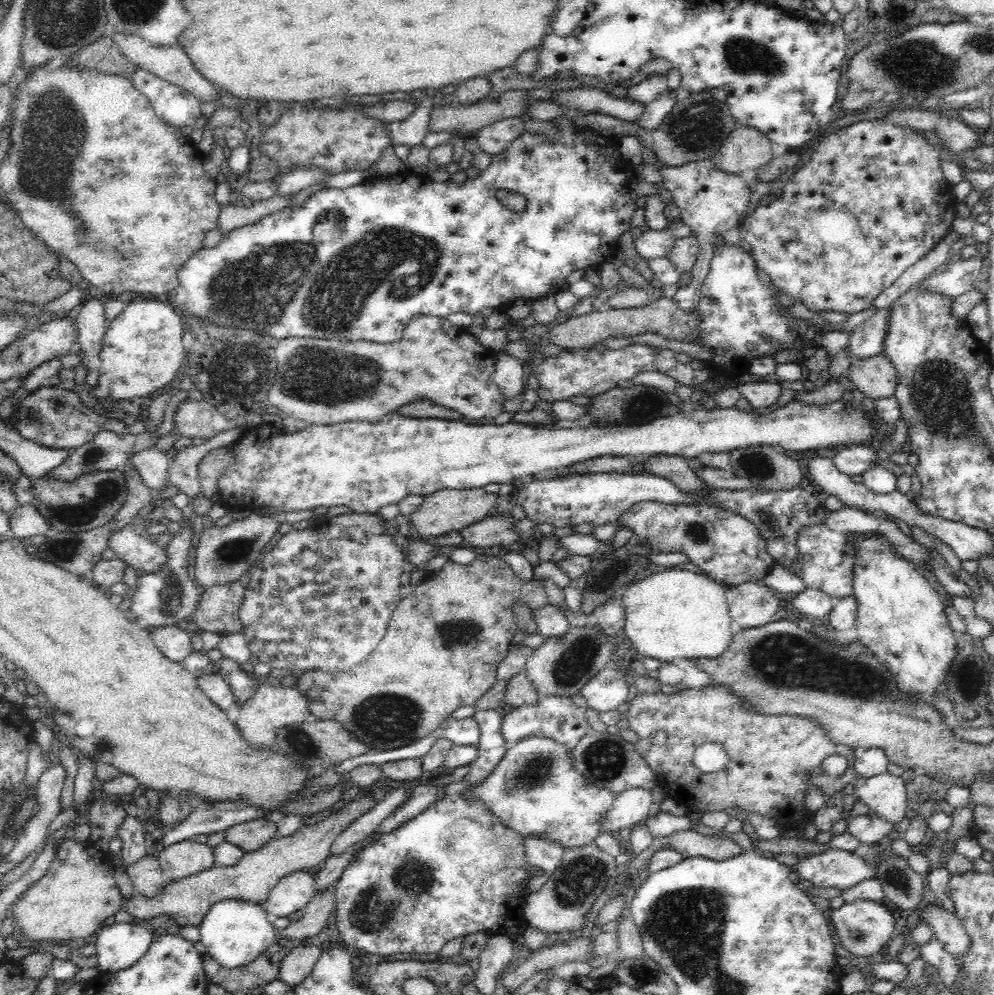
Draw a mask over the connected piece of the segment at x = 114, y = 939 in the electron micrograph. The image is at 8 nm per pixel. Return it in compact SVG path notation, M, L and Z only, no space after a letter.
M115 923L98 931L95 946L100 972L116 972L136 964L152 944L155 931L148 925Z

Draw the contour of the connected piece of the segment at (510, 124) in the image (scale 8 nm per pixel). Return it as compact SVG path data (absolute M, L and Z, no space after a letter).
M521 117L506 118L505 120L488 124L486 128L471 134L478 145L488 155L501 154L508 146L525 132Z

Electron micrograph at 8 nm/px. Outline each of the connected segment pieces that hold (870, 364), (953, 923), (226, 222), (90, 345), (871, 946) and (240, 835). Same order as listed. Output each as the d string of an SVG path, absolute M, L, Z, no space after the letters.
M884 353L852 361L845 371L848 387L856 388L872 398L888 398L895 394L896 368Z
M933 903L923 907L920 923L932 929L932 936L938 939L944 950L954 958L964 956L970 950L970 937L962 921L950 907L940 908Z
M276 193L272 198L255 202L248 208L235 204L224 206L219 212L216 228L226 236L236 228L254 224L264 216L290 206L292 195L292 193L287 195Z
M94 292L91 298L84 300L74 315L79 333L75 348L80 348L84 356L98 355L108 323L104 317L104 303L100 301L99 293Z
M855 900L844 903L841 907L833 909L829 920L832 920L832 936L837 939L840 946L854 956L874 956L890 942L890 936L894 932L893 908L886 903L878 903L870 900Z
M268 818L252 819L235 824L225 830L225 841L241 848L246 853L264 846L276 838L277 823Z

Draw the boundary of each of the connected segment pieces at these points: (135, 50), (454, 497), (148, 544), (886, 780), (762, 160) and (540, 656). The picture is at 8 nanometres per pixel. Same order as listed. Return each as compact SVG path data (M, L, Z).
M117 32L112 34L112 37L122 54L133 65L138 65L141 69L151 72L162 80L189 90L195 97L195 100L200 101L201 104L204 102L215 103L219 100L216 86L208 82L196 68L194 68L190 57L186 54L186 51L184 51L182 46L164 48L163 46L148 44L139 36L134 36L133 34L121 34L121 32L120 34L117 34Z
M484 487L466 490L442 489L425 496L422 505L411 514L408 520L422 538L442 536L451 530L462 530L490 516L490 513L495 511L494 506L498 496L498 493L488 493Z
M132 523L127 524L122 530L118 530L118 532L114 532L114 534L110 536L108 548L114 551L116 557L123 560L126 565L141 570L143 575L160 572L160 570L166 566L166 560L168 560L166 547L161 548L157 543L150 541L147 535L141 531L141 528Z
M886 771L870 778L855 778L853 783L855 796L882 820L896 824L908 816L907 781L902 777Z
M738 125L712 160L715 168L727 174L740 175L747 169L756 171L771 162L771 141L756 128Z
M598 625L572 628L562 636L546 636L546 641L534 649L528 658L525 671L532 687L540 695L572 696L591 682L598 672L605 671L606 664L614 657L618 644L613 636L604 633Z

